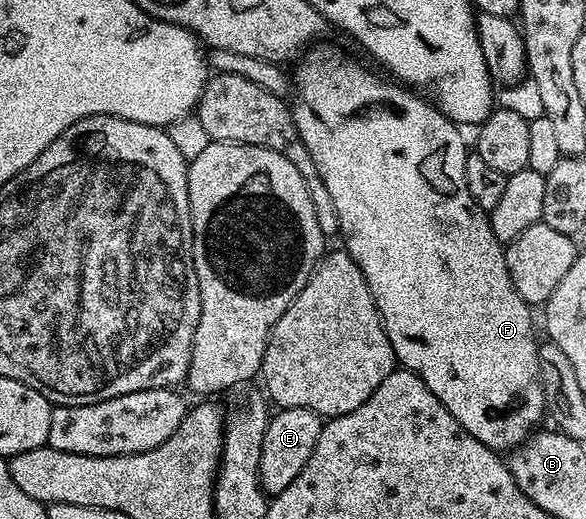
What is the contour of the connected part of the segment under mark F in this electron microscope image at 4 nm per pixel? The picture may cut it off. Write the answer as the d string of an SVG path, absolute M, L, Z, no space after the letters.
M314 44L296 62L298 65L293 73L293 89L297 92L297 98L291 101L291 108L299 139L303 139L303 147L307 147L311 163L315 163L319 179L323 179L323 184L331 195L331 203L335 203L339 237L340 240L345 240L344 252L349 253L351 259L355 259L359 271L363 271L363 279L367 279L371 299L375 299L375 307L387 331L387 339L391 339L393 354L398 362L404 368L410 369L416 377L423 379L427 391L431 391L431 395L435 395L435 399L439 399L439 403L443 403L443 407L447 407L447 411L455 415L463 431L475 435L475 439L479 439L479 443L487 447L498 451L512 451L527 440L529 434L542 424L546 416L545 396L539 379L539 338L533 334L534 310L525 302L523 295L515 291L515 283L511 283L511 275L507 275L502 242L495 239L495 231L491 231L486 210L480 209L471 199L471 191L467 191L467 148L465 149L465 141L461 138L462 130L444 117L436 105L418 95L412 88L392 80L380 81L371 70L364 69L359 62L352 61L349 57L344 57L335 46L325 44Z

